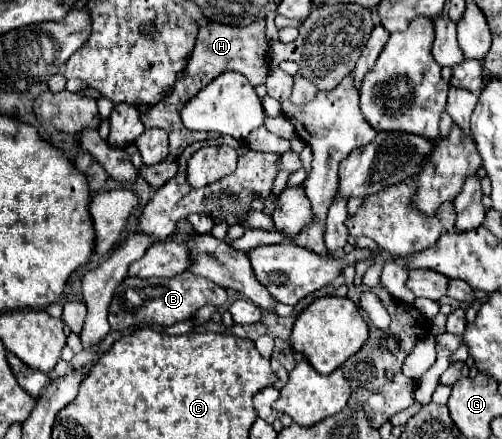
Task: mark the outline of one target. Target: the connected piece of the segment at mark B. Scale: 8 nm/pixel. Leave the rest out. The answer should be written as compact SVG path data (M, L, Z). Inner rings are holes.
M181 272L173 278L155 278L155 280L141 280L141 278L127 278L117 288L117 294L109 306L109 324L113 330L123 330L133 324L161 324L161 326L173 326L177 322L191 320L195 312L201 306L213 304L221 306L227 300L225 288L213 284L207 278L195 276L191 272ZM127 290L143 290L143 302L139 306L131 306L127 300Z

